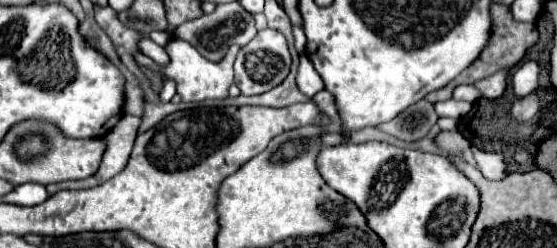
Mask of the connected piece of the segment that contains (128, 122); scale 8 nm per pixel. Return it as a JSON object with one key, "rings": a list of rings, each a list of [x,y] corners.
{"rings":[[[122,117],[116,127],[112,127],[112,131],[108,131],[108,135],[104,135],[104,155],[100,161],[98,171],[82,181],[64,181],[64,183],[54,183],[48,185],[48,193],[58,193],[60,189],[88,189],[88,187],[96,187],[108,179],[112,179],[114,175],[118,175],[130,157],[136,133],[138,133],[138,125],[140,125],[140,117]]]}

